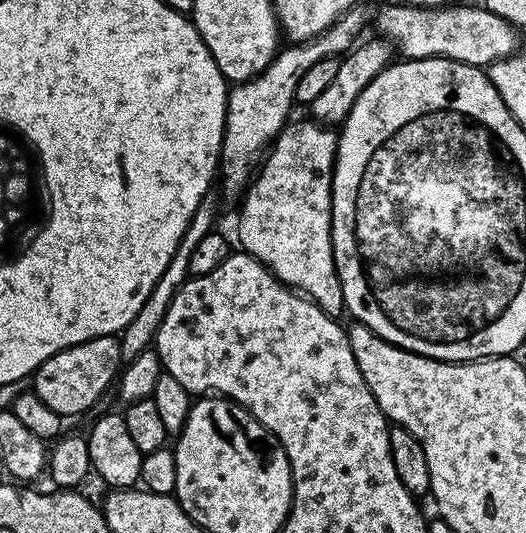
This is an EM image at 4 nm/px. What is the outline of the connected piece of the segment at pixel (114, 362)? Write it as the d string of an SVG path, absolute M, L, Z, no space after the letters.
M99 336L46 358L46 362L36 368L30 383L38 398L42 398L50 410L57 412L61 418L68 418L94 407L100 395L113 387L121 368L119 339L116 336Z

